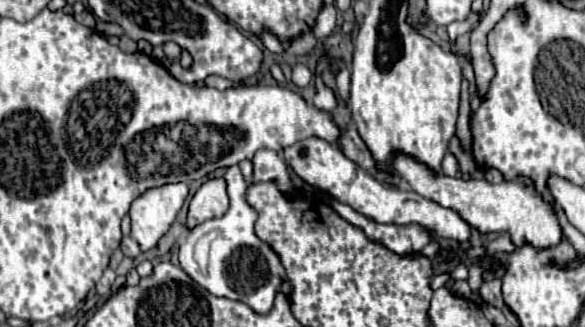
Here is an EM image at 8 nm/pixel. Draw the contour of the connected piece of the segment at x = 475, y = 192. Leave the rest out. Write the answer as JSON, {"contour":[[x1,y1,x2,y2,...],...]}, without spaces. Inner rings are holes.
{"contour":[[393,158,395,172,409,182,409,186,445,208,453,208,461,214,465,222,469,222,479,232,509,232,515,246,523,246,525,242,533,244,535,248,549,248,561,242,563,230,555,218,553,204,541,200,541,196,533,190,533,184,527,178,505,180,501,184,489,184,487,180,463,180,463,178,449,178,445,174,433,174,429,166,421,166,421,162,413,162,413,158]]}

